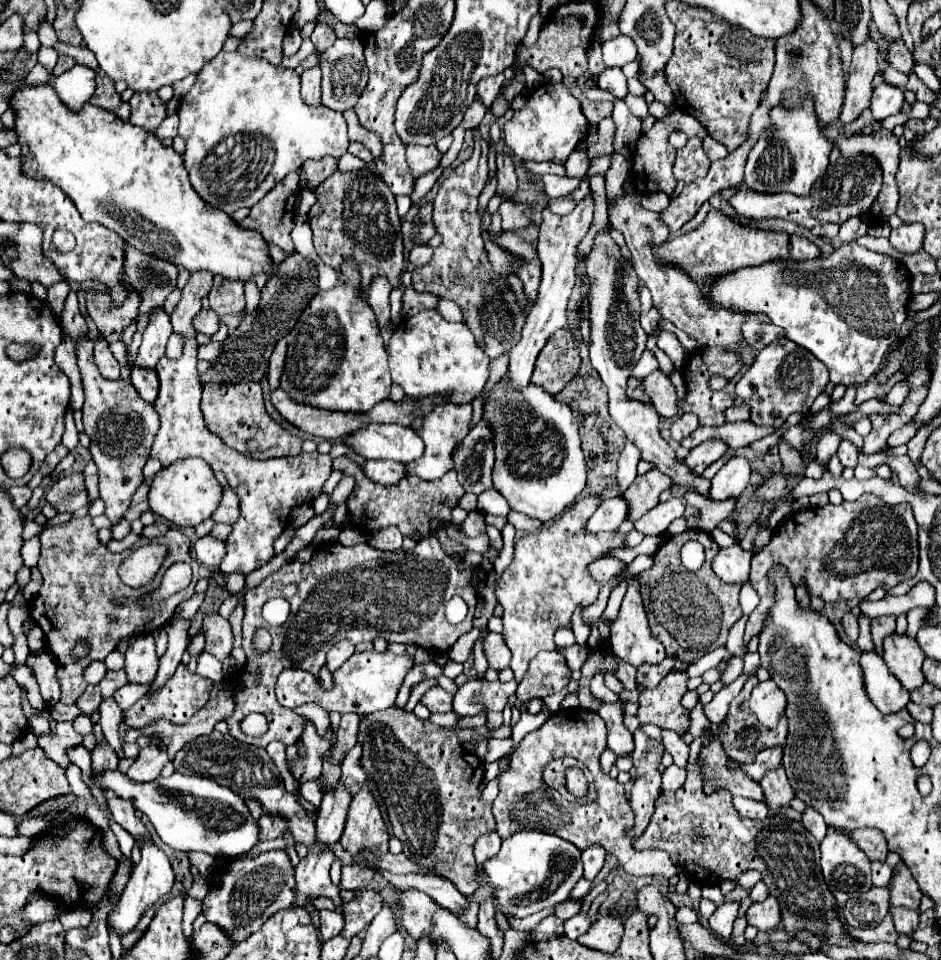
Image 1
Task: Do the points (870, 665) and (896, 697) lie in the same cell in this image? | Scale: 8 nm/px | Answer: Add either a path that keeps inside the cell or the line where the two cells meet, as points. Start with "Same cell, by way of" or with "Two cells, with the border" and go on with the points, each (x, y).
Same cell, by way of (884, 682)

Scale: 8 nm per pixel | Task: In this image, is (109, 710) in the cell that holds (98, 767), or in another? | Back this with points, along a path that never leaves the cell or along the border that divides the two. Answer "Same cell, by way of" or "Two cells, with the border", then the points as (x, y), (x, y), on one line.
Two cells, with the border (98, 711), (100, 712), (102, 732), (108, 744), (115, 750), (120, 759)

